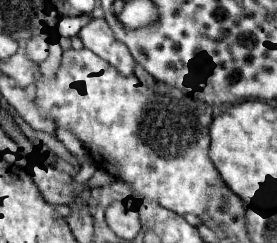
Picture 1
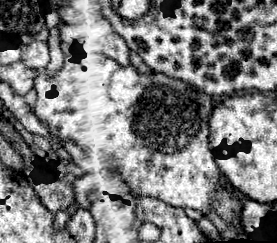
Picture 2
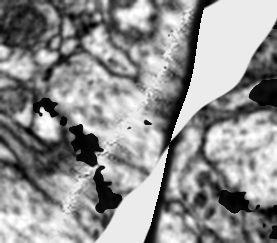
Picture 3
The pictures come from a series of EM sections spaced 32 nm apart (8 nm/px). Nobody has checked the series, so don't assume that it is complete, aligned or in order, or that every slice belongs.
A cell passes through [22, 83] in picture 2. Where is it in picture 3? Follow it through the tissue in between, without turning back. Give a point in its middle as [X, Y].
[17, 65]

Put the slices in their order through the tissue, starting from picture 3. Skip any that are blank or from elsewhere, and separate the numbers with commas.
3, 1, 2

